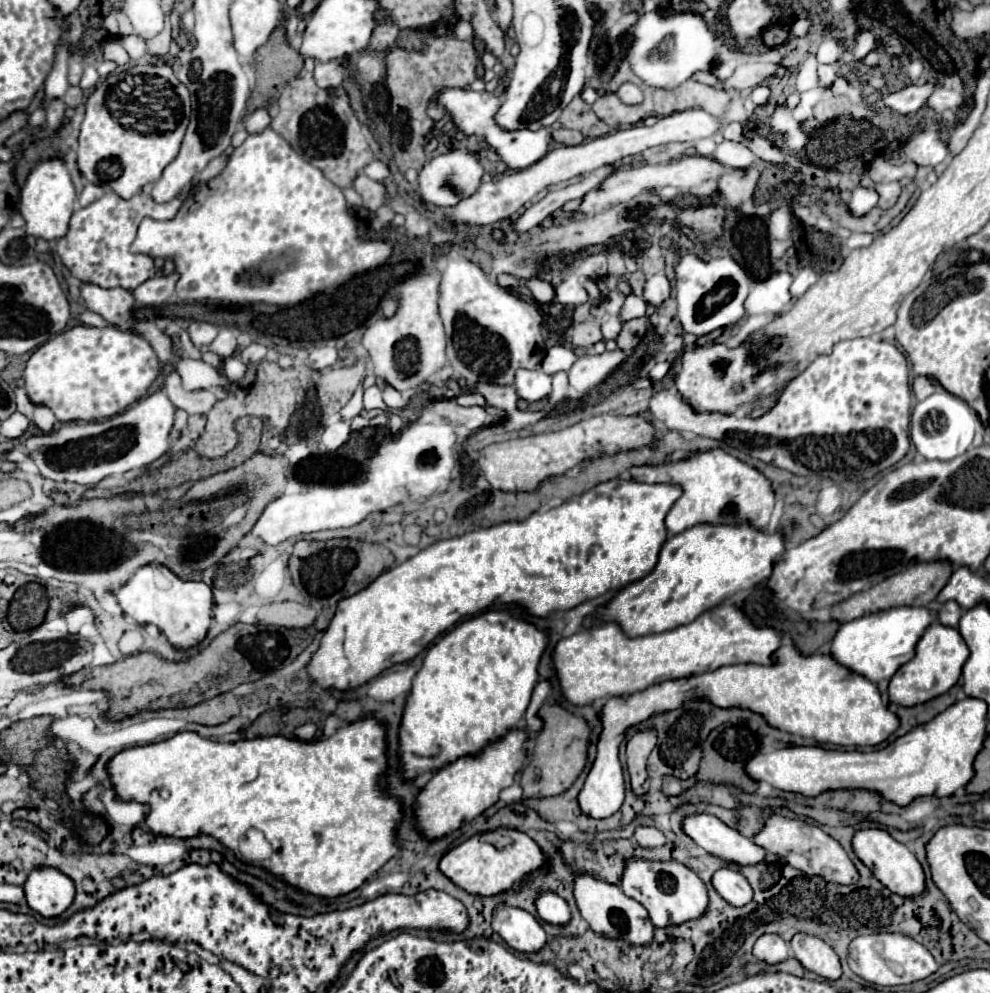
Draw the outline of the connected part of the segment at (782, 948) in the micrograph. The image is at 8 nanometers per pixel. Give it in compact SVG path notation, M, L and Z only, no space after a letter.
M764 933L754 943L754 957L760 961L776 965L776 963L784 961L786 957L790 957L790 947L780 935Z

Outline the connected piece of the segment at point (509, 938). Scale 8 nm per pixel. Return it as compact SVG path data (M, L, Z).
M500 903L494 909L492 927L516 951L532 953L542 949L546 943L546 931L536 921L536 917L506 903Z

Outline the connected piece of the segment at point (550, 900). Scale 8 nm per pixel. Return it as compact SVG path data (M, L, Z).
M542 891L536 897L536 909L538 909L540 919L544 919L548 923L564 925L570 921L570 909L568 909L566 901L552 891Z

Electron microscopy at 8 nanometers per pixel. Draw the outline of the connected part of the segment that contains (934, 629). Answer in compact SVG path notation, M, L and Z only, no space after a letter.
M942 623L930 625L930 629L926 629L926 633L922 635L922 641L918 641L914 659L902 665L902 669L898 669L898 673L890 679L890 687L888 687L890 701L910 707L914 705L914 701L930 701L930 697L938 697L946 693L960 681L962 667L968 657L970 657L970 649L958 629L946 627Z

